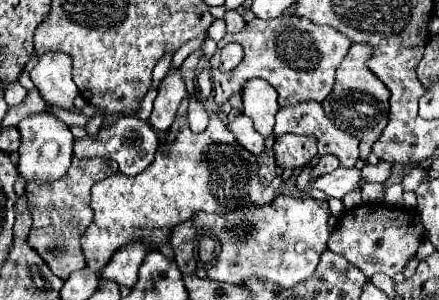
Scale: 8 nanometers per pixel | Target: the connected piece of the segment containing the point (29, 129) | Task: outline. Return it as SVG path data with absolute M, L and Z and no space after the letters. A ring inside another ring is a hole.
M39 112L33 116L23 118L17 124L17 130L21 134L21 146L19 146L19 176L25 180L25 184L37 182L37 184L45 184L45 182L55 182L57 178L61 178L65 174L65 170L71 166L71 158L73 158L73 136L71 130L65 128L53 114L49 112Z

